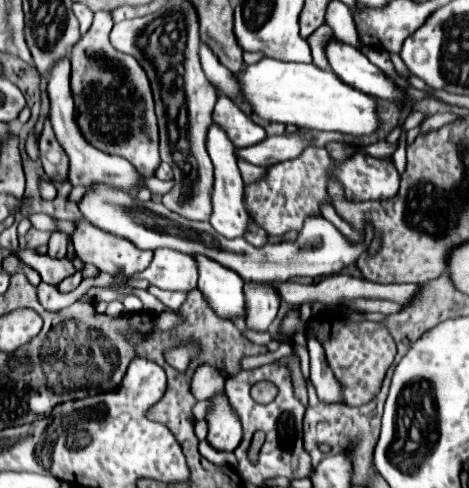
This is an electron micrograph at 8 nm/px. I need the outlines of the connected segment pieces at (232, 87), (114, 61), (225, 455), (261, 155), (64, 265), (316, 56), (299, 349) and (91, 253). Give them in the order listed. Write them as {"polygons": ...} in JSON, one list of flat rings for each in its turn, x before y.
{"polygons":[[[206,44,200,46,200,62,202,62,202,70,204,70,206,78,208,78,212,84,216,84,222,92,226,92,226,94,232,96,232,98,240,96,240,94,238,94,236,80,232,78,230,70,224,68,224,66,218,62,218,58,212,54,212,50,210,50]],[[96,12,94,22,90,30,74,44,70,62,72,62,72,94,76,100,78,110,78,126,84,134,84,138,98,150,106,154,116,154,126,158,140,176,154,176,156,168,160,166,160,154,158,154,158,124,154,114,154,100,150,92,150,82,146,78,146,72,136,64,136,60,128,54,118,52,110,40,108,34,112,30,112,18,108,12]],[[204,440,199,442,198,449,200,454,206,458,206,460,212,462,212,464,236,468,236,456,234,456,234,452,220,452,220,450,214,450,214,448,208,446]],[[296,134,268,136,252,148,236,148,236,156,248,164,268,168,278,162,296,158,308,144,310,142,306,136,296,136]],[[16,250,14,252,18,258,22,258,28,266,32,266,40,276,42,276,42,282,46,284,60,284,64,278,76,274,76,268,70,260,52,260,50,256,42,256,42,254,36,254,34,250]],[[322,24,322,26,308,38,308,44,310,44,310,48,312,48,312,64,316,64,318,68,328,66,328,62,326,62,326,58,324,58,324,44,326,44,330,38,332,38,332,30,330,30,326,24]],[[295,343,294,348,300,359,300,368,301,371,304,372,304,380,308,380,308,378,310,378,310,361,308,350,297,343]],[[84,218,76,220,76,230,72,234,72,240,74,240,76,254,82,262,90,262,90,264,98,266,102,272,110,274,110,276,124,276,124,278,130,280,134,274,146,270,148,264,152,262,152,250,136,248,130,240,124,240,120,236,112,236,110,232,104,232,104,230,92,226]]]}

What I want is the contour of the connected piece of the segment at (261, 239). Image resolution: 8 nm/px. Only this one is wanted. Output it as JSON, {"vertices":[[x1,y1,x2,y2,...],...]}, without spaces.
{"vertices":[[250,222,248,232,244,234,244,238,246,238,250,244,254,244,254,246,264,246,264,244,268,242,268,234,266,234,262,228,258,228,254,222]]}

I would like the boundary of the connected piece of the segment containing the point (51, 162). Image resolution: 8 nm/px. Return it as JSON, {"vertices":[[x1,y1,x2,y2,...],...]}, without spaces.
{"vertices":[[50,122,44,124,44,132,40,138,40,162,44,166,44,174,52,180,68,178,68,160,64,156,62,146,54,138]]}

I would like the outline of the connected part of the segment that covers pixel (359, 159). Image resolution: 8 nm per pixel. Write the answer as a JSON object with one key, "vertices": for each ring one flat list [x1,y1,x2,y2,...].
{"vertices":[[360,152,342,164,342,184,346,196,354,202,386,200,396,196,400,174,394,162,384,164,384,158]]}

